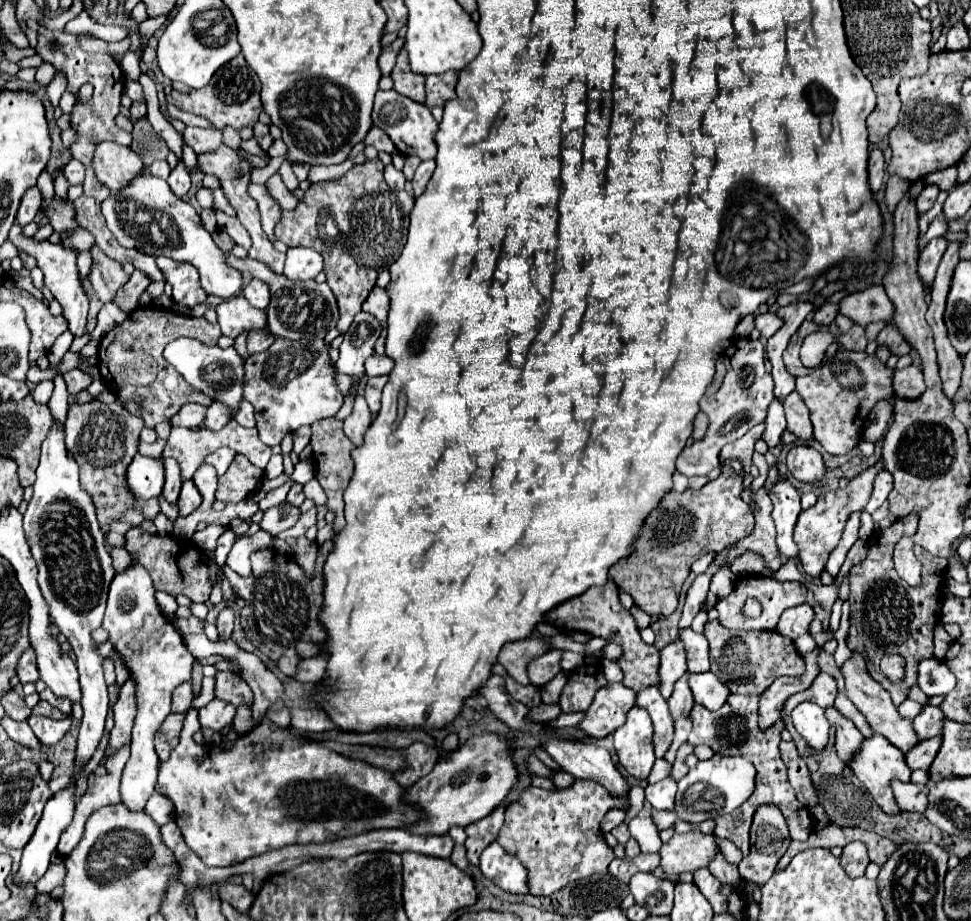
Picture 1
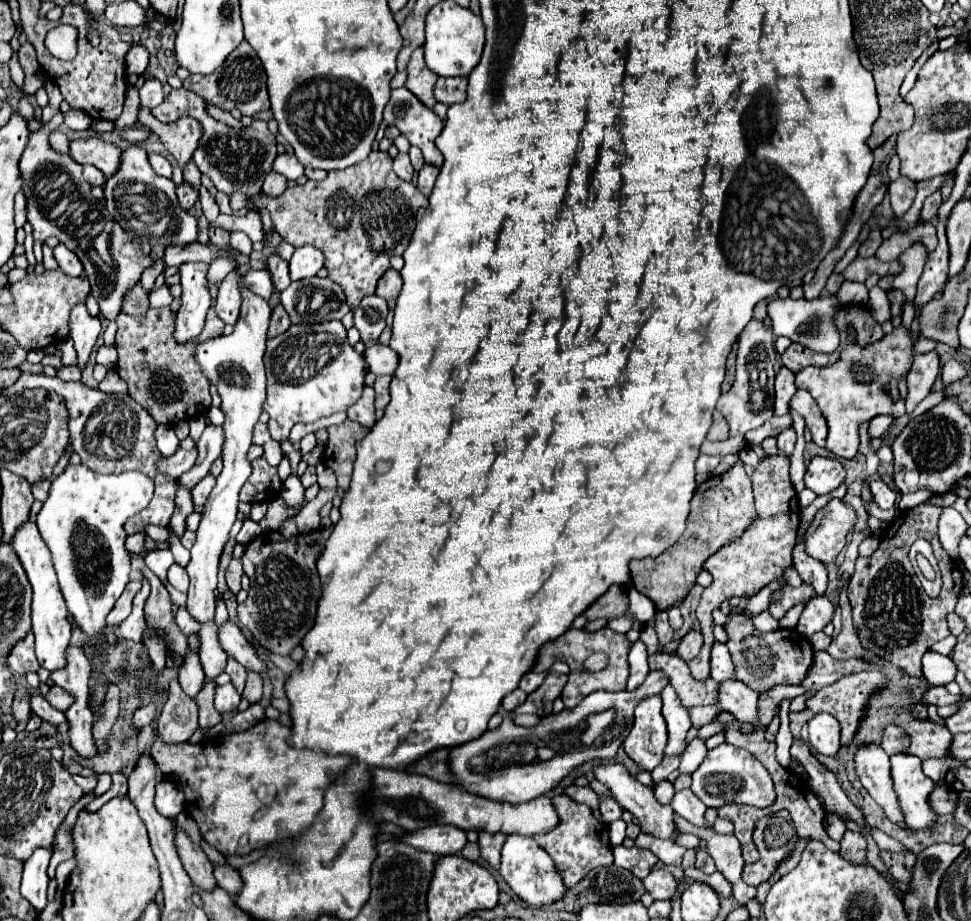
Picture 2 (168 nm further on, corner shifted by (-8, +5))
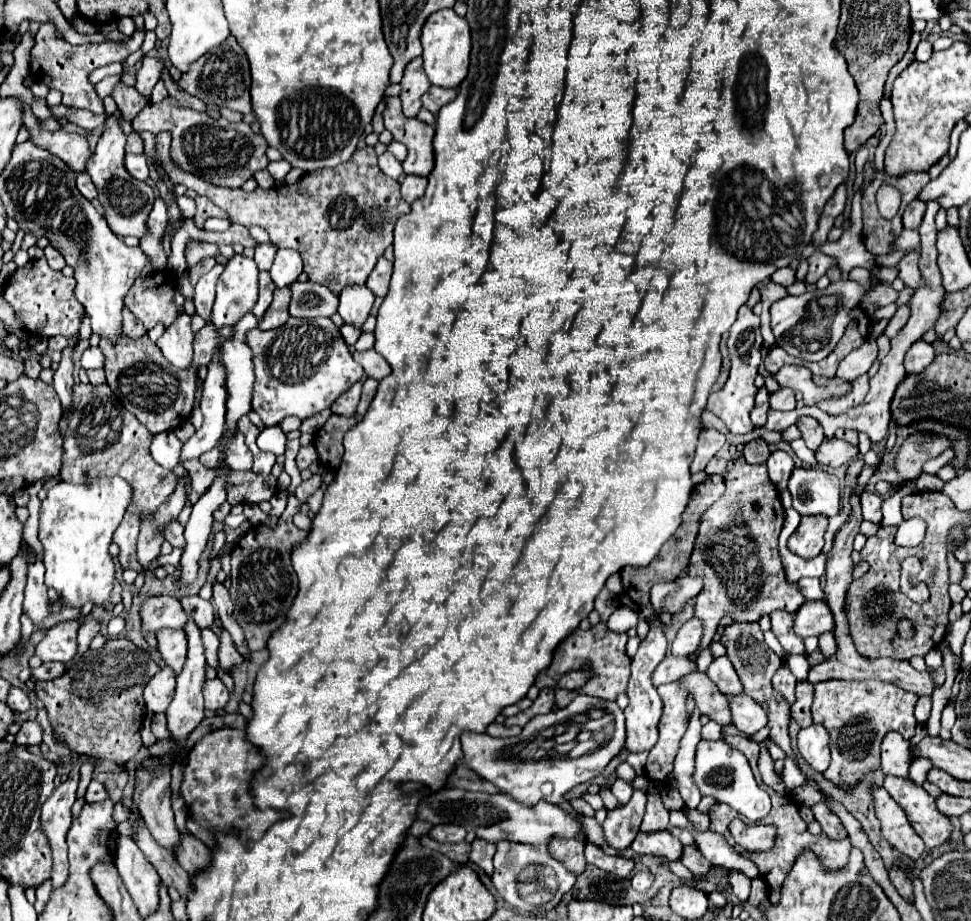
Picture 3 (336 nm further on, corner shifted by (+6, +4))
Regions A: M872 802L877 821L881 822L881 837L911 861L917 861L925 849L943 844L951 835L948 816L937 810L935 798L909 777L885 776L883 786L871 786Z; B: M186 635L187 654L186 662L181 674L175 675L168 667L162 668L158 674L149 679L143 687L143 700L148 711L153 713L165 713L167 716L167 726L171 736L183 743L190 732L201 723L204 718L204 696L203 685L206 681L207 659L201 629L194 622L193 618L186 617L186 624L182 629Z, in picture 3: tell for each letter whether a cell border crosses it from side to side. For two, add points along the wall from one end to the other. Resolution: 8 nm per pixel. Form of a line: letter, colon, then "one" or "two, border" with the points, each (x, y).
A: two, border (883, 786), (888, 795), (902, 809), (908, 824), (919, 836), (926, 848)
B: two, border (176, 675), (175, 689), (165, 712)

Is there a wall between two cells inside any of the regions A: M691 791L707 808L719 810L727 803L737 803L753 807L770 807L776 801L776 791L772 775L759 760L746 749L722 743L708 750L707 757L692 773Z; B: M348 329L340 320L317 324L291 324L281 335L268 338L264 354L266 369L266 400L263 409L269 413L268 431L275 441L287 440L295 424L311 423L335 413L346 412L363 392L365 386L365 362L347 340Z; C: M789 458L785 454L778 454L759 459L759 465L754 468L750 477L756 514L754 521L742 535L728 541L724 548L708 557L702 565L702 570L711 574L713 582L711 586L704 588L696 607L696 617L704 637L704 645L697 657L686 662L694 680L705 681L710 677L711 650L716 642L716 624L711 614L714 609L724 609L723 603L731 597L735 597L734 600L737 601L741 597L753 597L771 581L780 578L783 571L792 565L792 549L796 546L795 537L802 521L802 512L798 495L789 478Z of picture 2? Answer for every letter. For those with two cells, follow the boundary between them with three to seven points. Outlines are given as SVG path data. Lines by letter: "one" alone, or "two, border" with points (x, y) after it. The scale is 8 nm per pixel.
A: one
B: one
C: one

